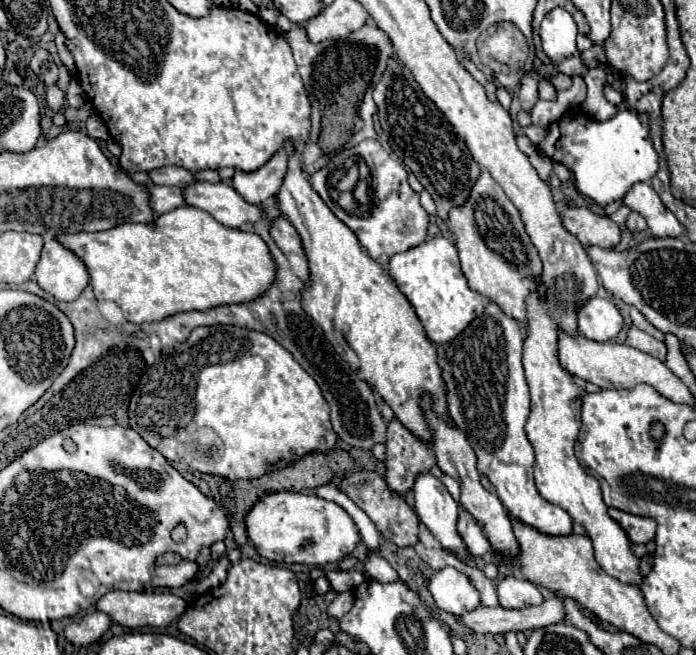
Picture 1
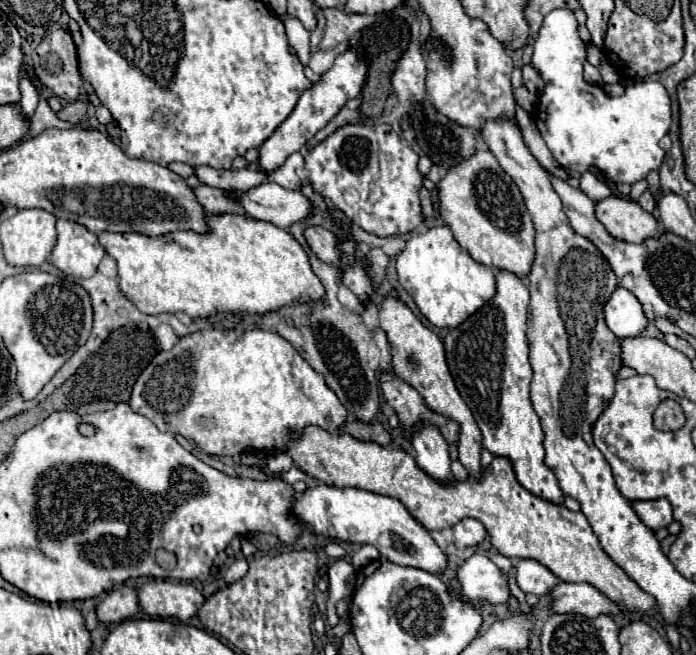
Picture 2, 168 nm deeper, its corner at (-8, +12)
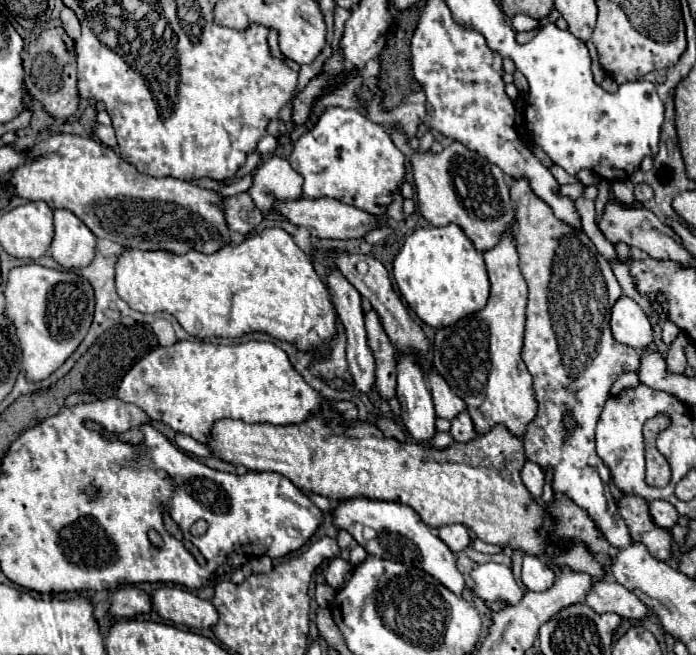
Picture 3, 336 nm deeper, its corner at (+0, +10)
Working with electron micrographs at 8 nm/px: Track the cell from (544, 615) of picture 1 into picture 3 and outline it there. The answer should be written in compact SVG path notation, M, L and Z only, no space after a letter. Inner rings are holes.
M615 580L599 582L599 586L595 586L595 590L591 590L591 594L587 596L585 604L599 614L615 612L621 618L641 620L649 614L649 608L631 590L627 590L623 584Z

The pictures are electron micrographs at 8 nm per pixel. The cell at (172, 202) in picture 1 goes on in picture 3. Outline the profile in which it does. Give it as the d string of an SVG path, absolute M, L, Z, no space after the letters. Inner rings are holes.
M237 194L231 198L225 198L225 218L231 230L247 236L259 226L259 222L263 220L263 214L253 204L253 198L249 194Z

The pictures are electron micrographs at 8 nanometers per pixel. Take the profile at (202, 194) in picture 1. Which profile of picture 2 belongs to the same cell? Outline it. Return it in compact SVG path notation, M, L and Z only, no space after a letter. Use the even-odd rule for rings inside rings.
M265 182L249 190L227 190L227 196L251 218L271 222L279 228L305 220L311 212L311 204L301 192L287 190L275 182Z

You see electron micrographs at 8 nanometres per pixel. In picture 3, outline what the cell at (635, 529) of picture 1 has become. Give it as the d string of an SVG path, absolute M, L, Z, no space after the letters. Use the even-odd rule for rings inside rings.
M655 500L655 502L649 504L649 510L651 510L655 524L661 526L661 528L673 528L677 524L679 514L677 514L673 504L669 504L665 500Z

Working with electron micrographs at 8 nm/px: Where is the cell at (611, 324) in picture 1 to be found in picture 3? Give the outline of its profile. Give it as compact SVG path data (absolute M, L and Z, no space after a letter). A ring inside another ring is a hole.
M627 296L619 298L613 306L611 330L617 342L623 342L635 350L645 350L653 342L653 328L647 314Z

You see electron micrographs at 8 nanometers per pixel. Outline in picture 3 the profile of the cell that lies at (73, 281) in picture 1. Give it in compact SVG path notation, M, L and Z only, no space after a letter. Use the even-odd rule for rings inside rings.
M65 208L55 210L55 238L51 244L51 256L69 270L85 268L95 256L97 236Z

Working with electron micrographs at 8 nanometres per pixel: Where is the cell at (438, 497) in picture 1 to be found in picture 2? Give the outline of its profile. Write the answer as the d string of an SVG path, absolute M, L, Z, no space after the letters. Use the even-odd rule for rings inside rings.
M419 424L413 434L413 448L417 452L415 462L425 474L435 478L439 484L449 484L453 480L449 470L449 446L435 426Z

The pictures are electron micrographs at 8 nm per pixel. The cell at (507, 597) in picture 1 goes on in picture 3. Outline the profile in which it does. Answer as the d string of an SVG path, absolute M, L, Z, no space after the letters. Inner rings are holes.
M525 554L523 558L523 572L521 572L523 584L533 592L549 590L555 582L555 570L539 556Z

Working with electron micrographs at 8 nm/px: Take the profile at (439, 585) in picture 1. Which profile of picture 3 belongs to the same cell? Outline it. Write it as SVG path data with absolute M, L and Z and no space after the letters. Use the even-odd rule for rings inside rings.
M479 564L471 570L471 578L475 580L475 594L485 602L501 600L507 604L517 604L523 598L523 590L515 580L513 570L505 564Z

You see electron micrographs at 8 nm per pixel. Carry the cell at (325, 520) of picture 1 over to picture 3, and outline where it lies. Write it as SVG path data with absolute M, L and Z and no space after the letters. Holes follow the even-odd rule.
M353 498L353 500L343 500L335 510L335 526L339 530L349 530L351 536L369 552L379 558L389 558L397 560L403 564L421 568L429 572L433 578L437 578L443 586L447 586L453 594L461 596L465 590L465 578L457 568L457 558L455 554L447 548L447 544L431 534L431 530L417 520L417 512L405 504L399 502L381 502L381 500L369 500L369 498ZM365 528L373 528L373 540L367 540L363 536Z

